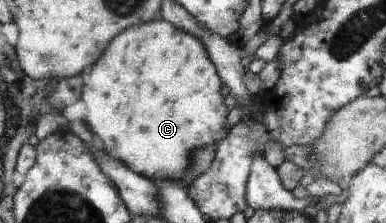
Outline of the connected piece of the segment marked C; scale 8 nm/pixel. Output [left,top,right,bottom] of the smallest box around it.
[81,18,229,183]

